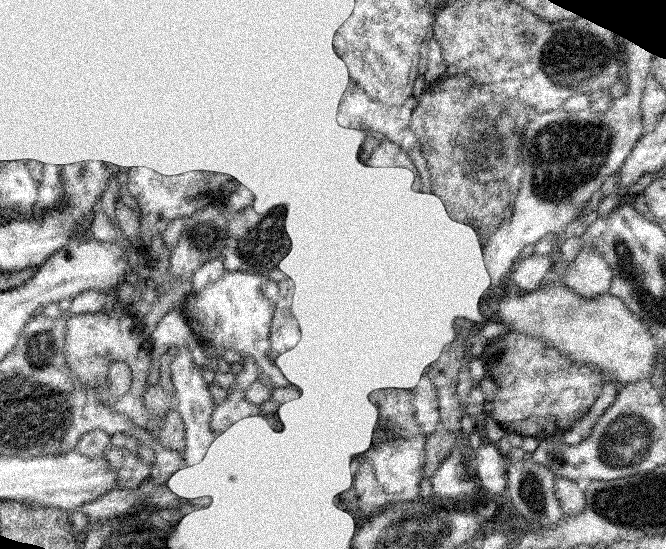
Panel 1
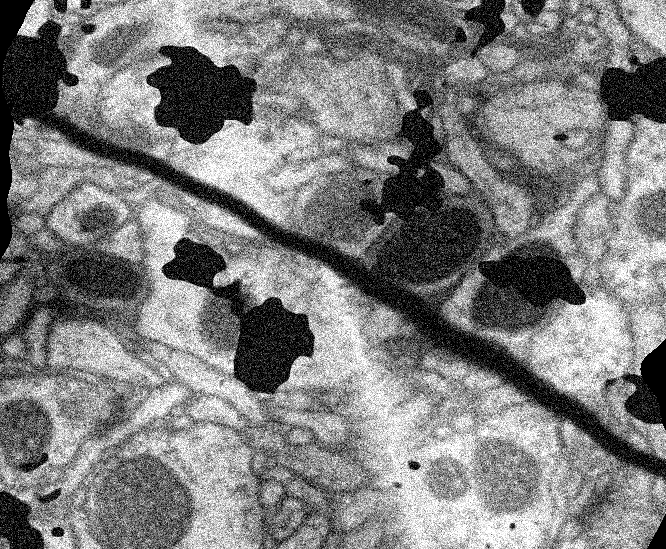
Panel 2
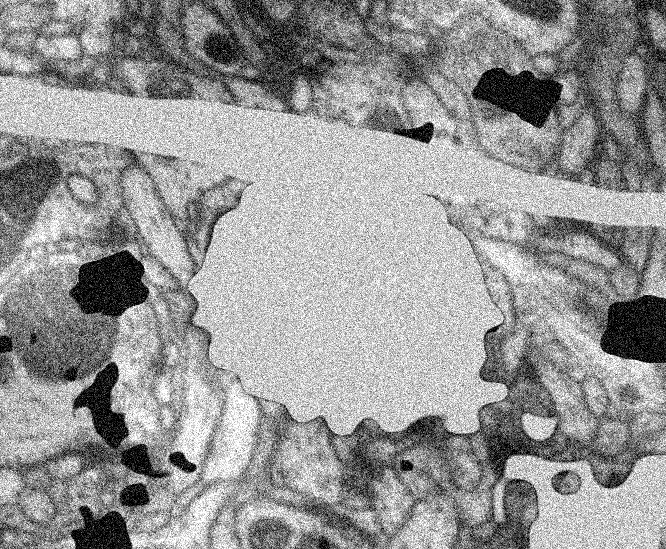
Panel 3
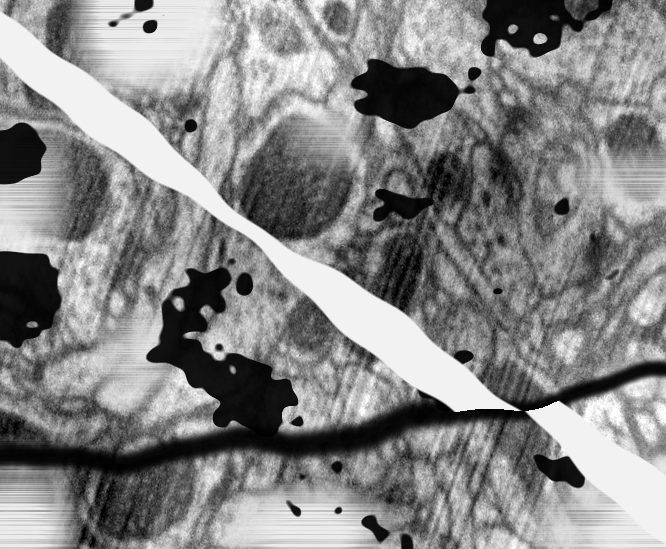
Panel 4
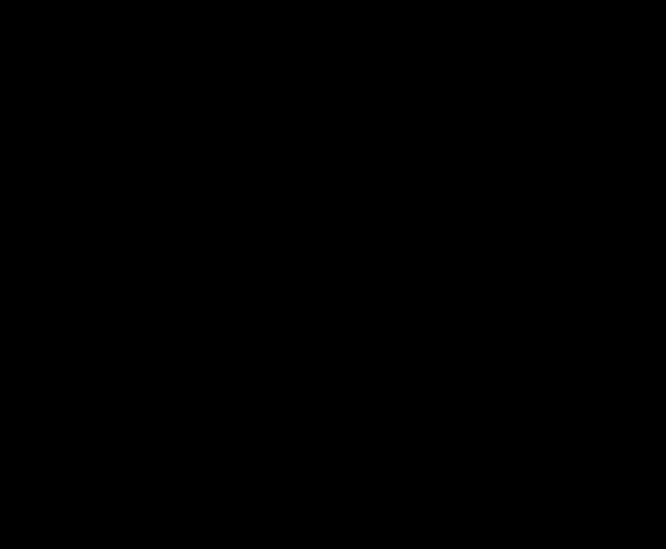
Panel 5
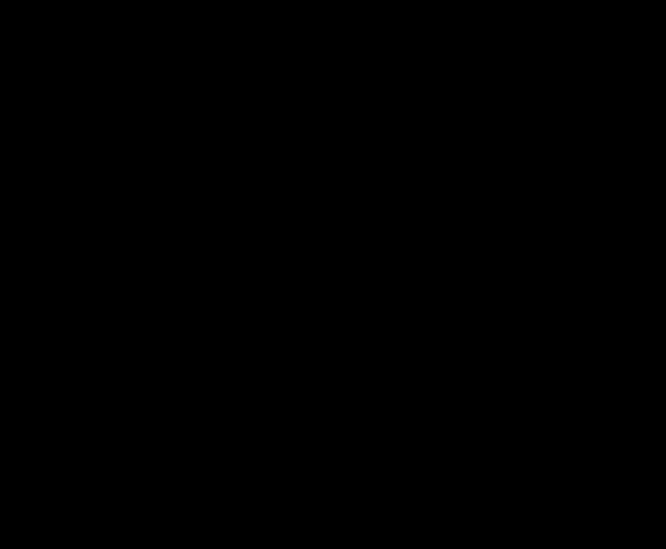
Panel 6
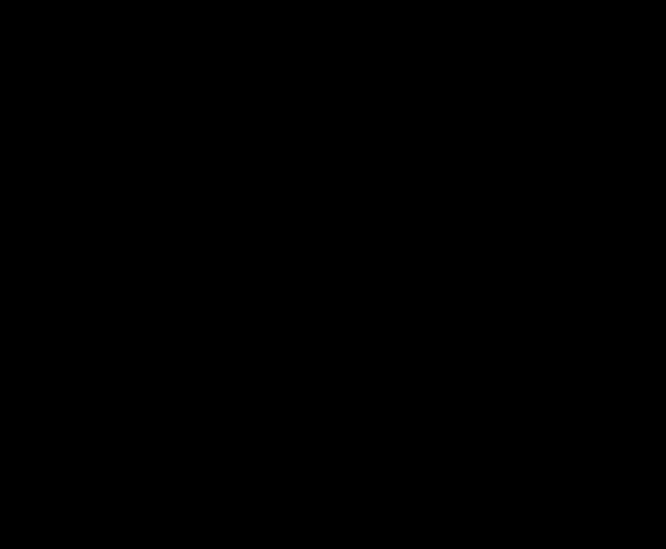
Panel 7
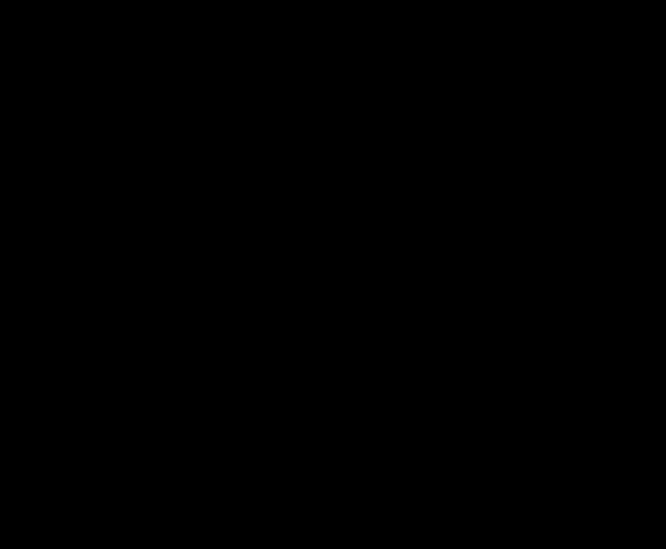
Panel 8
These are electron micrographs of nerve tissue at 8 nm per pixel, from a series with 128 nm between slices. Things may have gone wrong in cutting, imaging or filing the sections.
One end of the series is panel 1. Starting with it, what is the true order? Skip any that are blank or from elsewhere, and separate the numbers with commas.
1, 4, 3, 2

